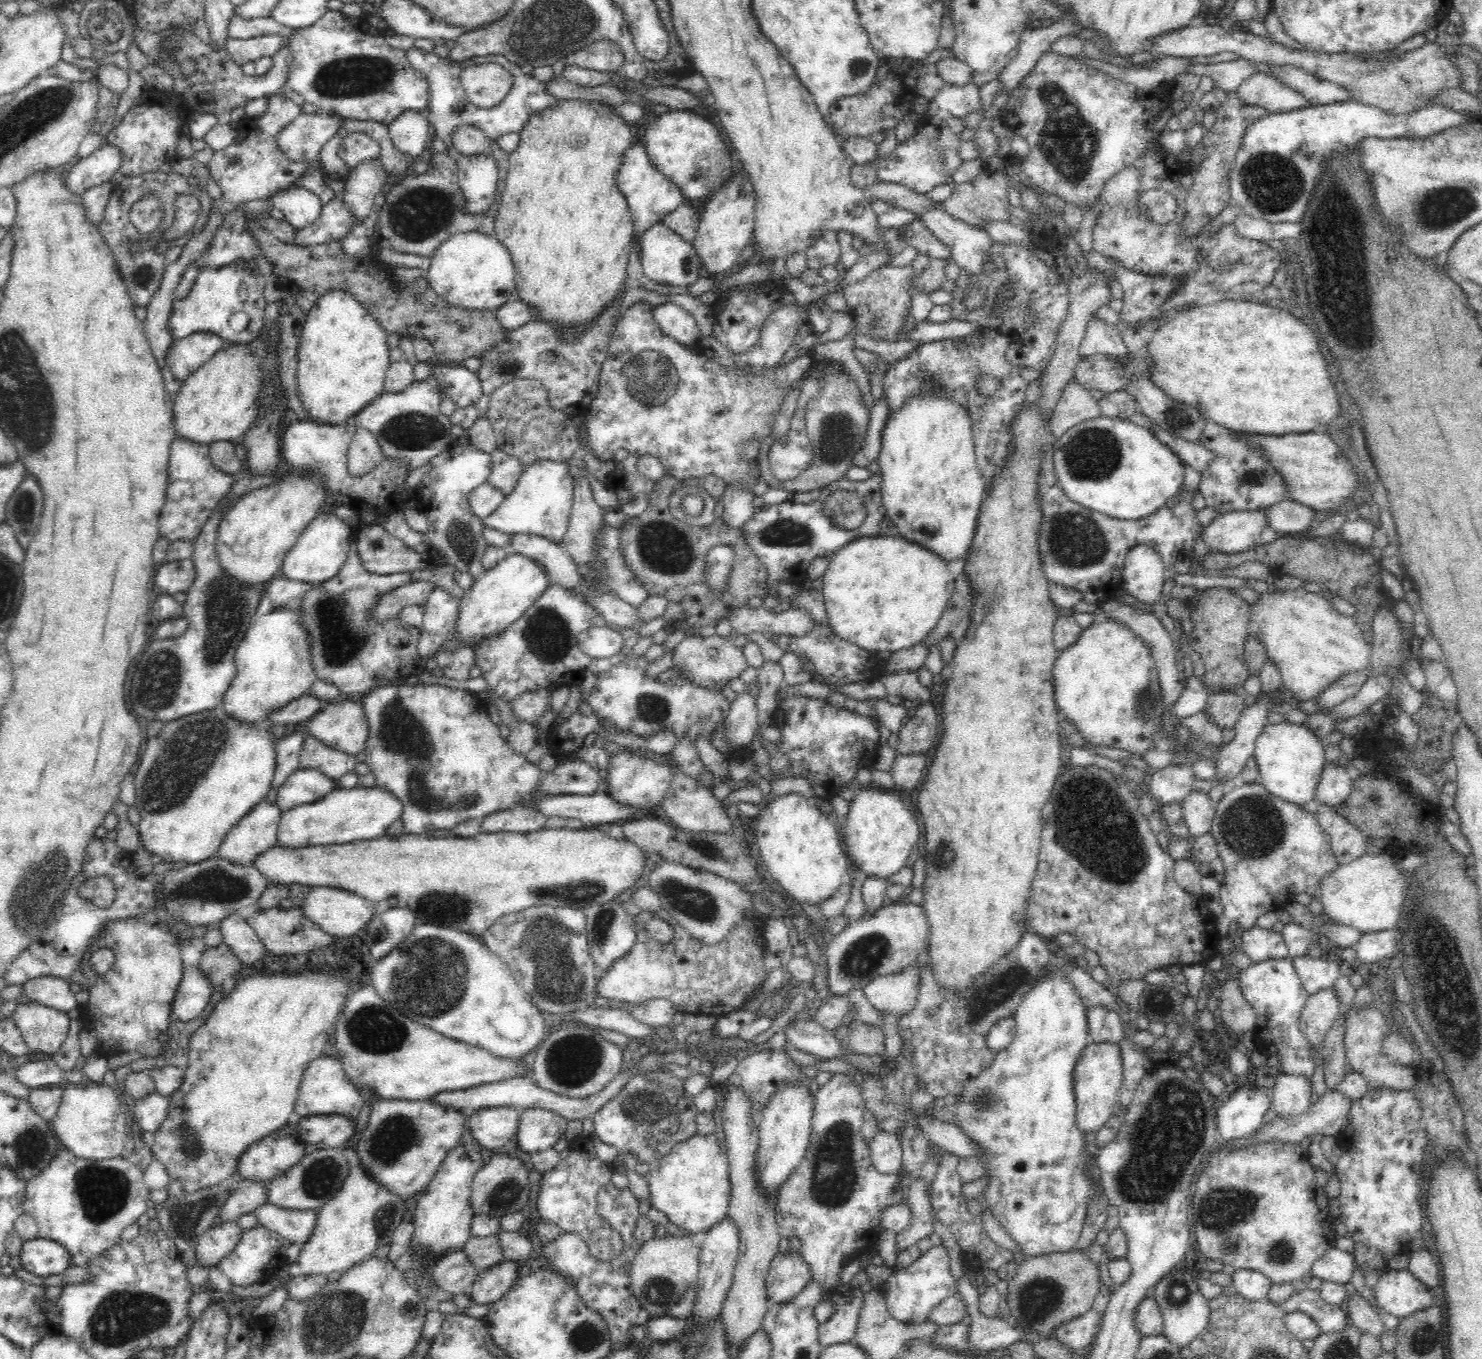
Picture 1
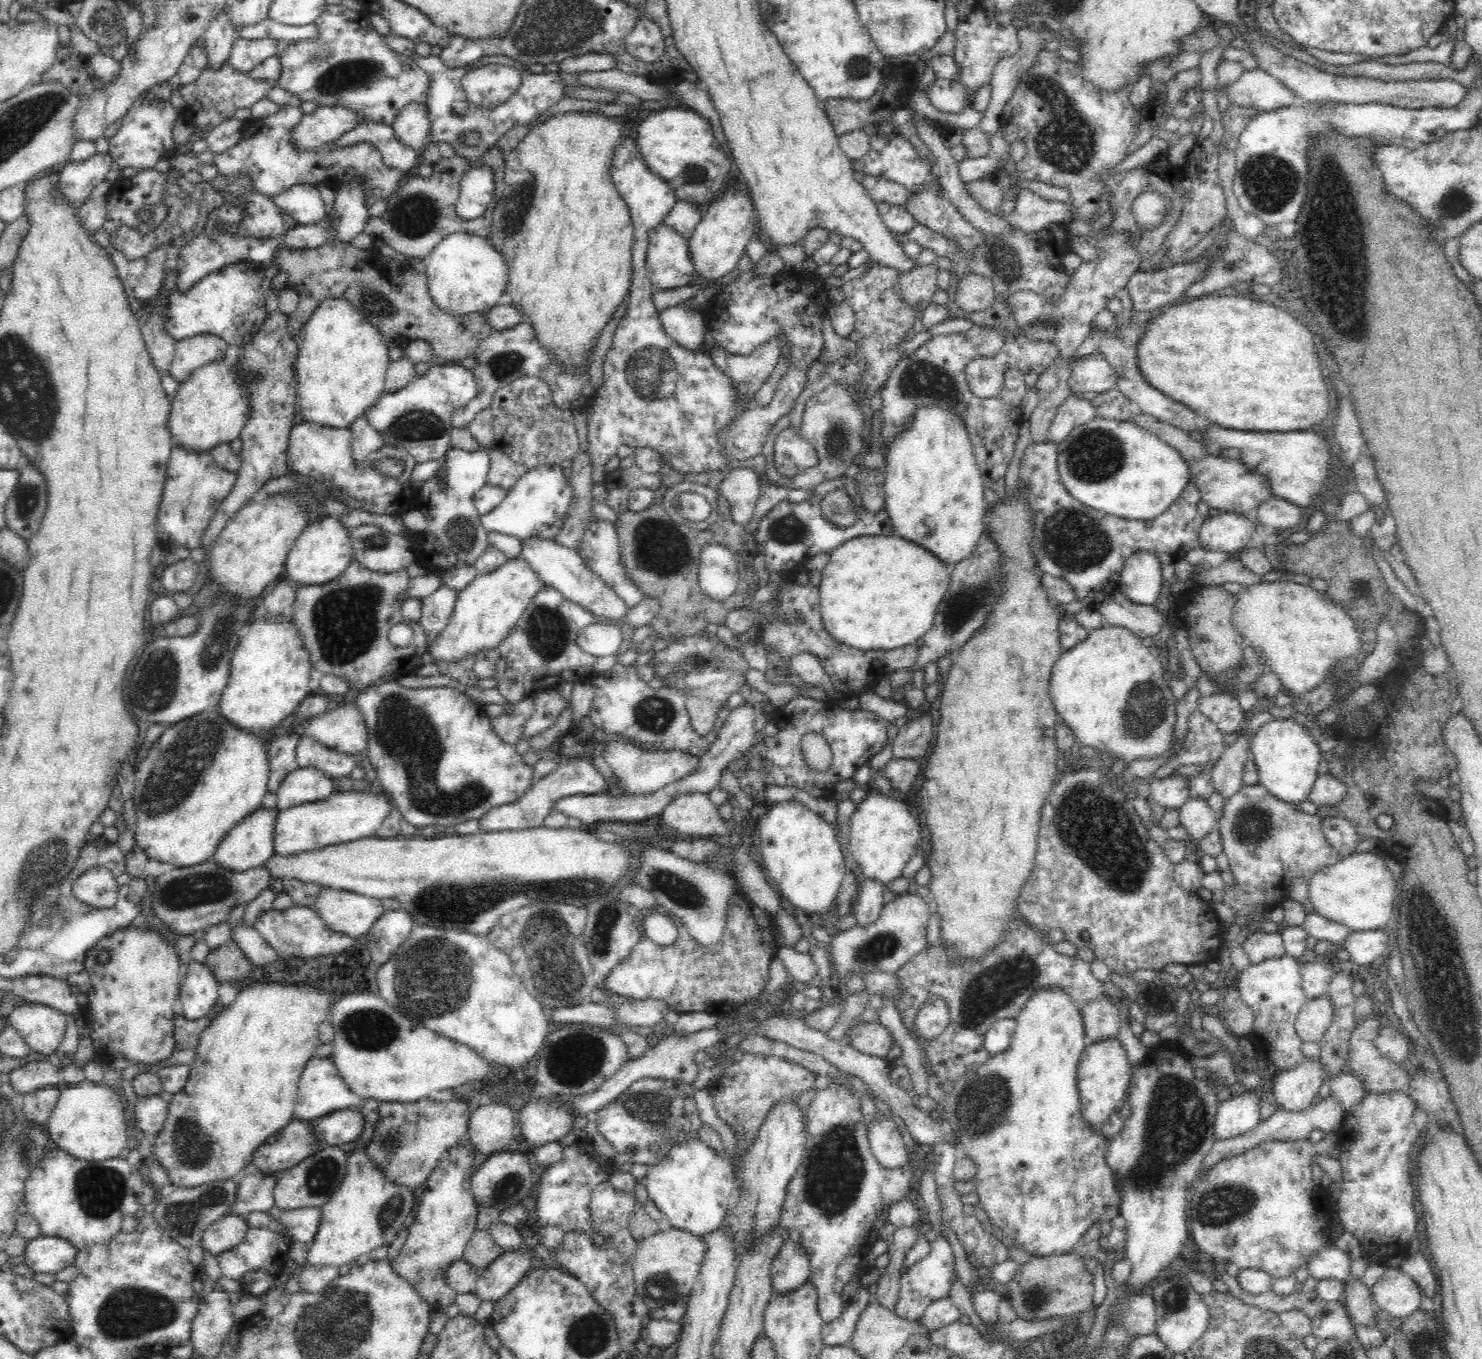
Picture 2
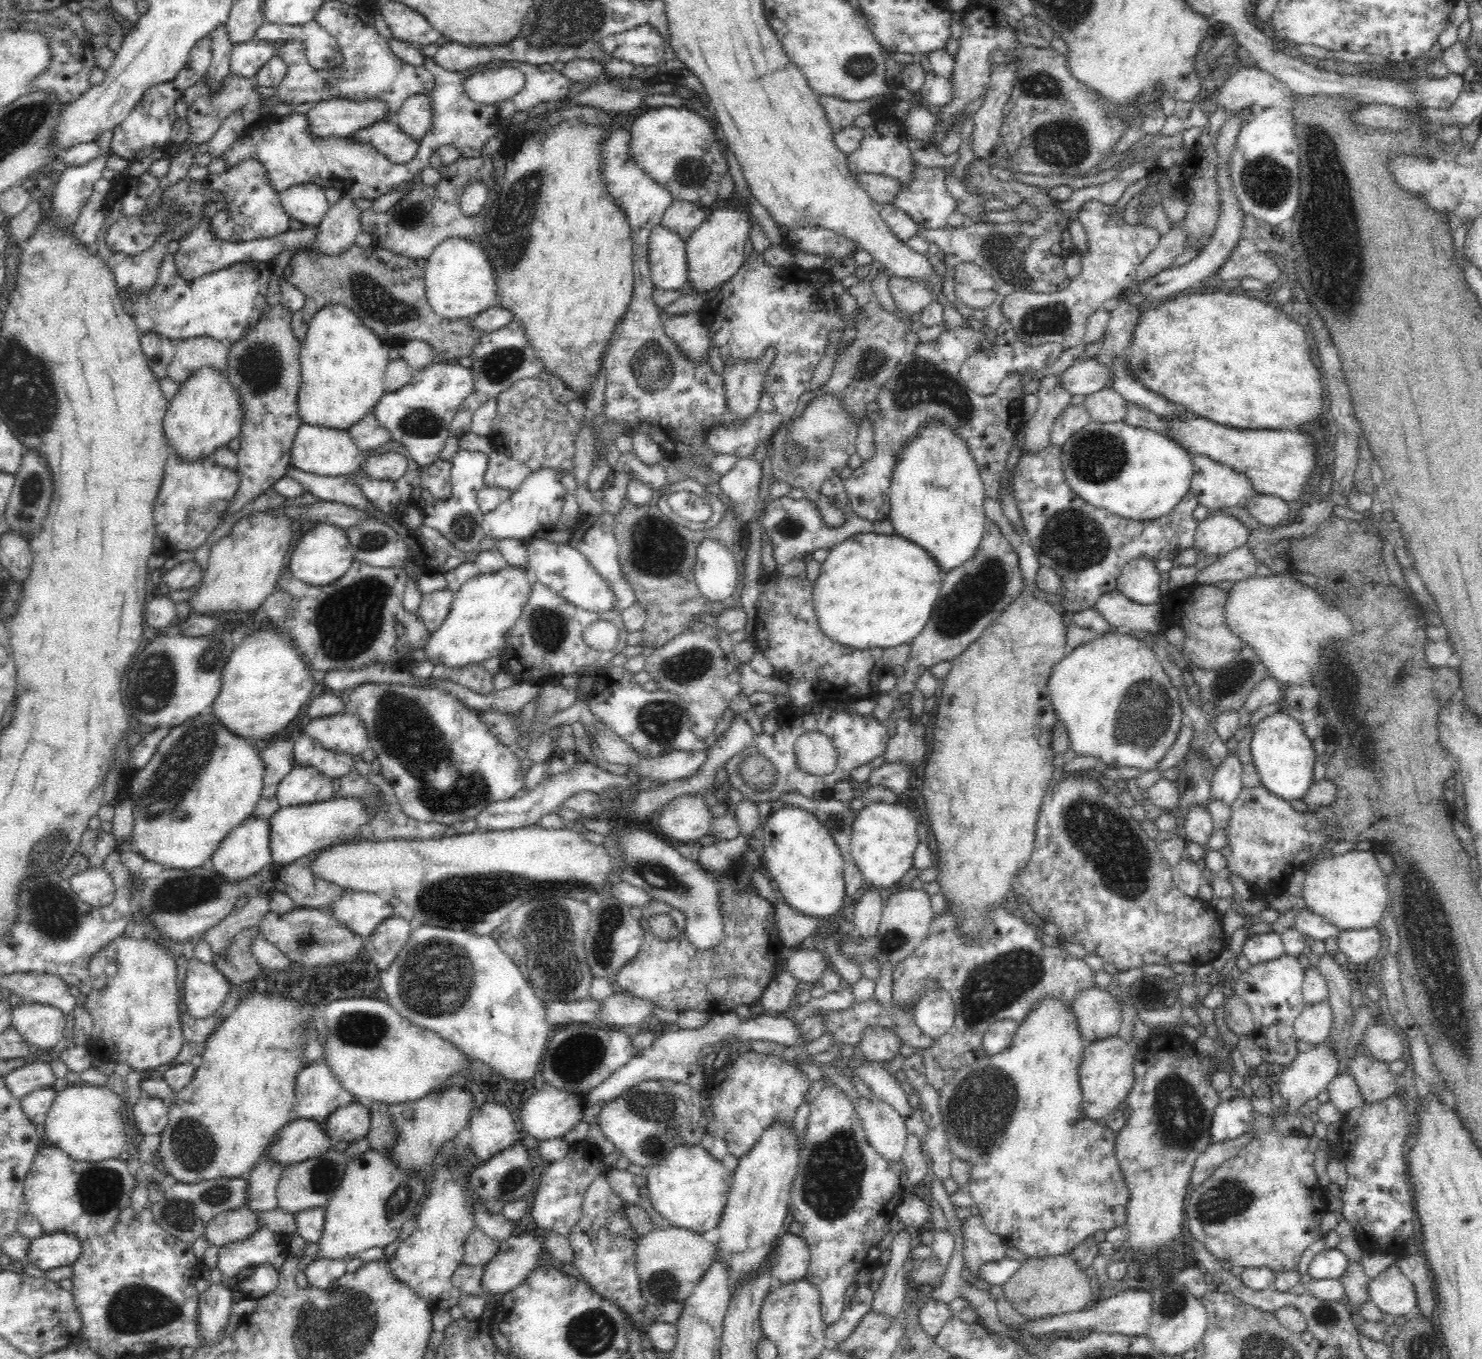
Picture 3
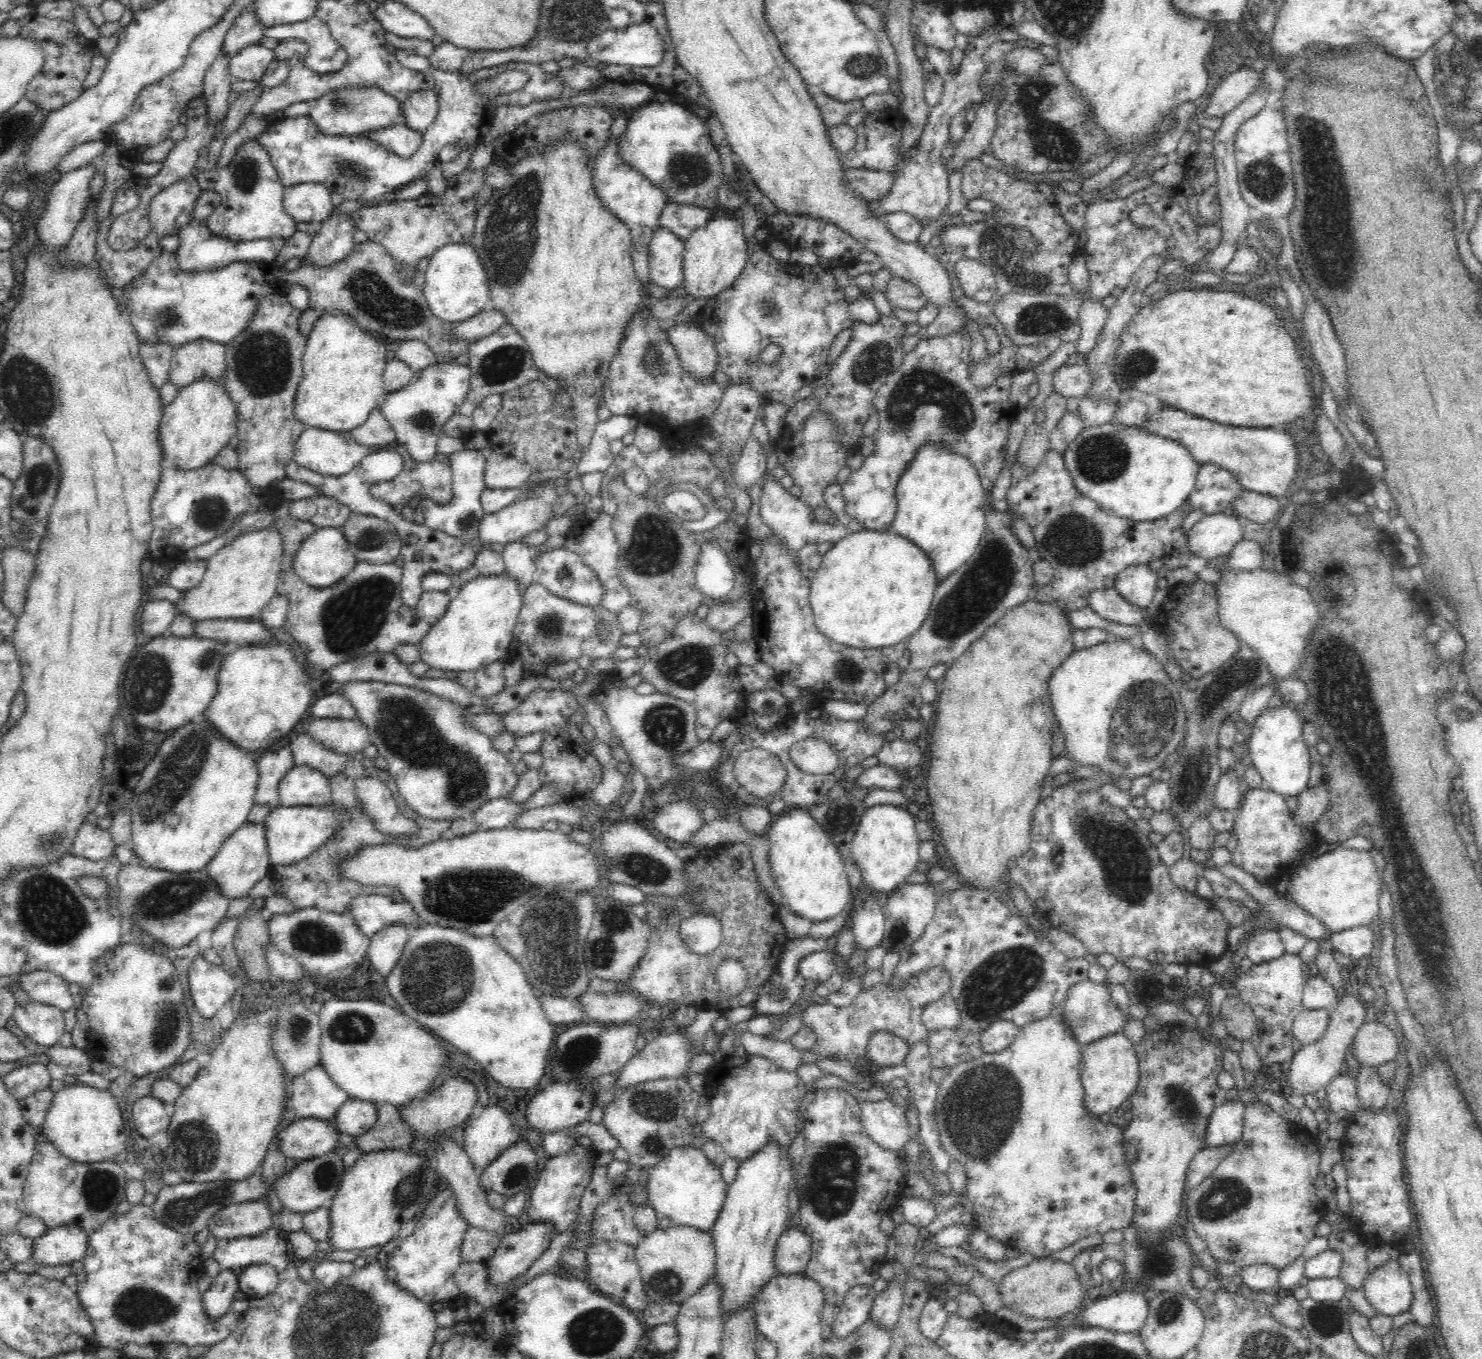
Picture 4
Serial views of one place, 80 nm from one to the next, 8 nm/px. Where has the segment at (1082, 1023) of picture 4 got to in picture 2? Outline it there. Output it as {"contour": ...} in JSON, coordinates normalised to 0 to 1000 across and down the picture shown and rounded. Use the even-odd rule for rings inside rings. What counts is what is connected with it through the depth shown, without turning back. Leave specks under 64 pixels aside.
{"contour":[[[748,734],[738,736],[729,742],[732,756],[733,770],[745,765],[754,764],[756,759],[759,743],[753,742]]]}

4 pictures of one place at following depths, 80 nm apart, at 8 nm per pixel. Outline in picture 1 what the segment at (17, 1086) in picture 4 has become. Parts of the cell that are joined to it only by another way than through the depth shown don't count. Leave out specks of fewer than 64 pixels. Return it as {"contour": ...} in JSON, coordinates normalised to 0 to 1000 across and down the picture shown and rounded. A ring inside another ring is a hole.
{"contour":[[[35,779],[18,781],[16,784],[9,787],[8,790],[21,802],[36,798],[40,798],[43,796],[42,787]]]}

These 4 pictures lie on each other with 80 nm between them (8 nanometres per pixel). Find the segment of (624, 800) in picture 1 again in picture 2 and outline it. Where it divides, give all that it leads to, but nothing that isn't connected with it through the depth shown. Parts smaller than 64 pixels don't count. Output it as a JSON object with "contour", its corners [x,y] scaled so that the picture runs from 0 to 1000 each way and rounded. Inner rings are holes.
{"contour":[[[420,546],[407,547],[405,549],[405,553],[410,564],[413,565],[414,571],[416,572],[416,578],[420,585],[426,586],[443,583],[450,577],[462,572],[470,565],[472,559],[472,556],[466,556],[457,551],[435,553],[429,548],[420,547]]]}

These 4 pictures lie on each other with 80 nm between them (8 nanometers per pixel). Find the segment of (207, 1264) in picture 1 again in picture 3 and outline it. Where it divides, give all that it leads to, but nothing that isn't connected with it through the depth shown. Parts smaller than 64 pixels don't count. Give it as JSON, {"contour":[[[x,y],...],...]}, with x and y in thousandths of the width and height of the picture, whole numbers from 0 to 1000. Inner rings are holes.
{"contour":[[[162,888],[160,890],[153,890],[147,893],[138,904],[138,909],[140,912],[140,917],[144,915],[144,917],[148,918],[152,917],[153,915],[161,914],[167,911],[171,905],[176,904],[175,902],[173,892],[167,890],[167,888]]]}

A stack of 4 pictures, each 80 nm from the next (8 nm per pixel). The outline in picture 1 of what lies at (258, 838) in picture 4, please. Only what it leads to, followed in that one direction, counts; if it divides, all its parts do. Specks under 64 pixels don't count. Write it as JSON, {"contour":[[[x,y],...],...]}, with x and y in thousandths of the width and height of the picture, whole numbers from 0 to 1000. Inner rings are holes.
{"contour":[[[179,586],[154,611],[146,630],[161,636],[169,636],[174,628],[188,620],[190,598],[186,589],[181,589]]]}

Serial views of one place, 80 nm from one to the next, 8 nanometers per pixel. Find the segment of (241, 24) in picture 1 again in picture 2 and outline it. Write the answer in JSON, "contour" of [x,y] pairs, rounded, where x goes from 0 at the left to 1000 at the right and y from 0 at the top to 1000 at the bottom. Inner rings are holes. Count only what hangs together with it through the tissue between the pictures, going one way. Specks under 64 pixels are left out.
{"contour":[[[182,13],[179,15],[170,18],[169,19],[159,20],[161,28],[165,29],[186,29],[194,30],[201,30],[215,27],[215,21],[212,17],[206,19],[195,19],[186,15]]]}

